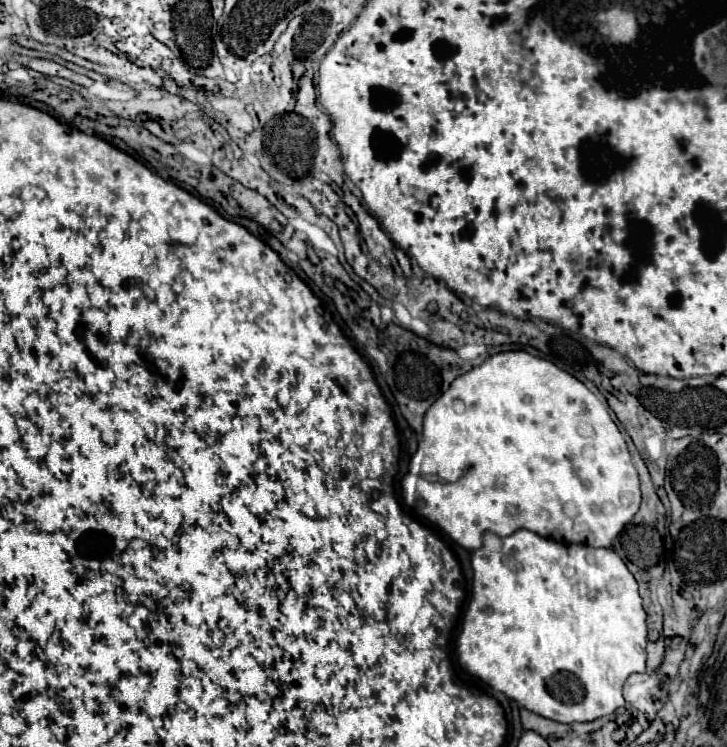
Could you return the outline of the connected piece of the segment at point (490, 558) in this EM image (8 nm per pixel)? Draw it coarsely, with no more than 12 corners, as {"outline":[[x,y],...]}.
{"outline":[[484,533],[456,655],[558,721],[624,705],[646,611],[612,549]]}

